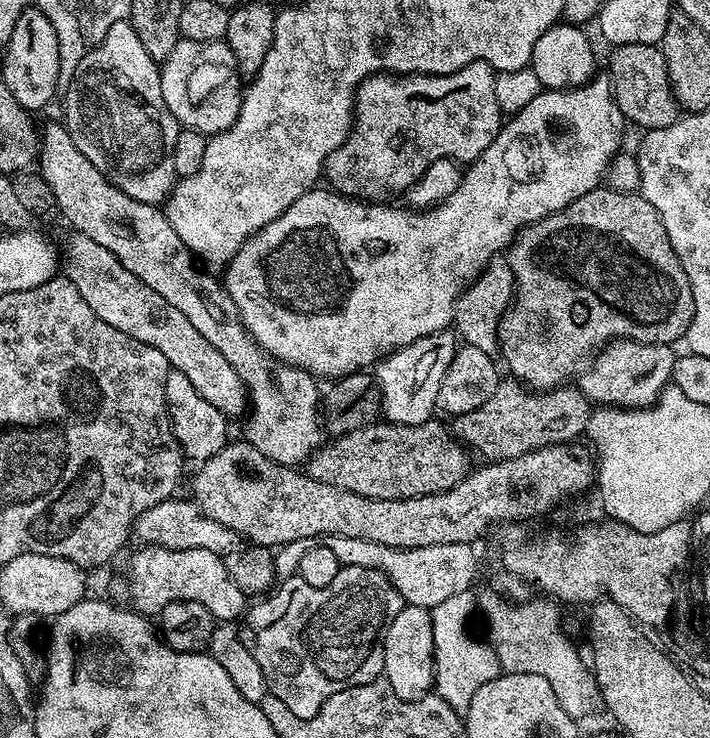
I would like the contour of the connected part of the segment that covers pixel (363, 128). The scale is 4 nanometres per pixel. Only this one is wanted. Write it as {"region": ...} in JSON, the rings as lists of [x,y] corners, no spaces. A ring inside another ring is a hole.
{"region":[[[481,60],[470,62],[470,66],[462,66],[462,70],[445,76],[368,76],[356,88],[352,131],[348,133],[346,142],[338,146],[338,150],[334,150],[334,154],[330,154],[325,162],[323,179],[328,179],[327,183],[341,196],[380,202],[388,198],[384,196],[392,196],[395,192],[407,193],[434,162],[449,158],[467,161],[468,152],[475,153],[478,146],[494,142],[494,138],[500,133],[502,113],[498,98],[494,98],[495,81],[496,72]]]}

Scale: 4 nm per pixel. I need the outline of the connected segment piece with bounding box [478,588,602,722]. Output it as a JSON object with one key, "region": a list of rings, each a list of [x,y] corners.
{"region":[[[480,588],[478,608],[481,613],[484,611],[484,620],[488,623],[486,640],[497,655],[501,673],[538,674],[538,678],[546,678],[554,694],[558,694],[562,710],[566,710],[572,720],[583,722],[587,716],[595,714],[596,707],[601,707],[600,687],[596,685],[595,675],[585,657],[584,660],[580,657],[579,650],[560,629],[557,605],[549,599],[539,599],[529,604],[507,604],[499,600],[490,589]]]}

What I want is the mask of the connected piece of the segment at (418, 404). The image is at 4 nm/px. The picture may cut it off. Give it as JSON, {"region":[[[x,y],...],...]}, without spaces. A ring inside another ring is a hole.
{"region":[[[455,331],[435,332],[426,338],[418,338],[418,342],[409,344],[406,350],[385,356],[375,365],[374,379],[380,386],[382,416],[387,423],[414,426],[433,419],[437,411],[438,386],[442,386],[446,366],[450,366],[457,347]]]}

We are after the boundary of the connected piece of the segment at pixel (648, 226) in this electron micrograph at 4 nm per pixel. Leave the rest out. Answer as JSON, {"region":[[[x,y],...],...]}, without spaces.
{"region":[[[607,186],[595,188],[590,194],[582,194],[582,198],[570,202],[570,206],[529,224],[527,228],[520,229],[516,239],[507,249],[506,262],[514,276],[516,290],[512,305],[500,320],[498,352],[499,355],[504,355],[504,360],[512,371],[509,372],[511,379],[520,381],[525,388],[549,392],[551,388],[567,385],[571,381],[568,379],[572,375],[575,377],[581,371],[582,365],[589,357],[601,351],[605,344],[610,344],[613,340],[637,340],[640,344],[675,345],[676,339],[679,336],[681,339],[687,333],[694,314],[694,294],[690,290],[690,278],[686,278],[686,270],[682,270],[682,262],[678,262],[678,254],[674,254],[674,246],[670,246],[670,238],[666,238],[666,226],[662,226],[662,218],[658,218],[658,210],[654,210],[654,206],[650,206],[650,202],[646,202],[644,196],[635,191],[632,192],[619,192],[618,189],[607,188]]]}

